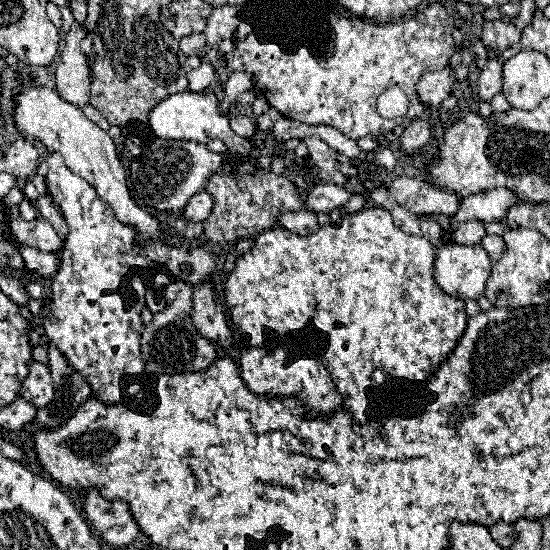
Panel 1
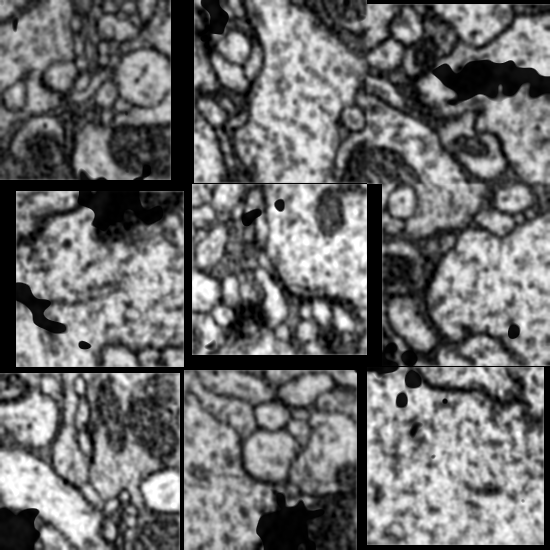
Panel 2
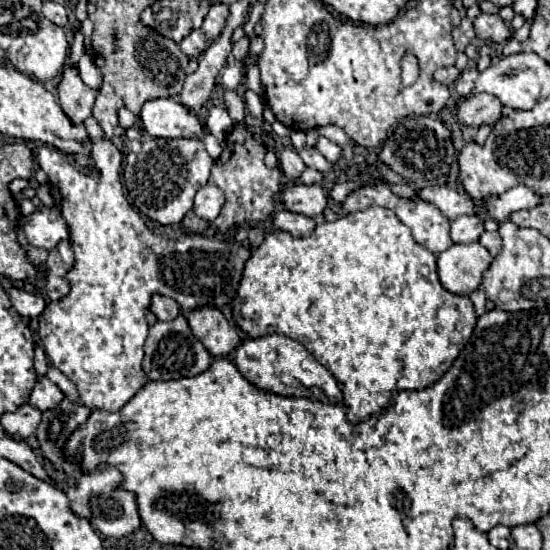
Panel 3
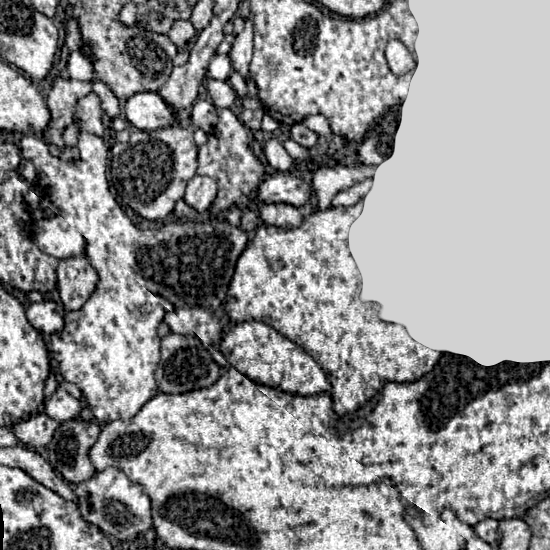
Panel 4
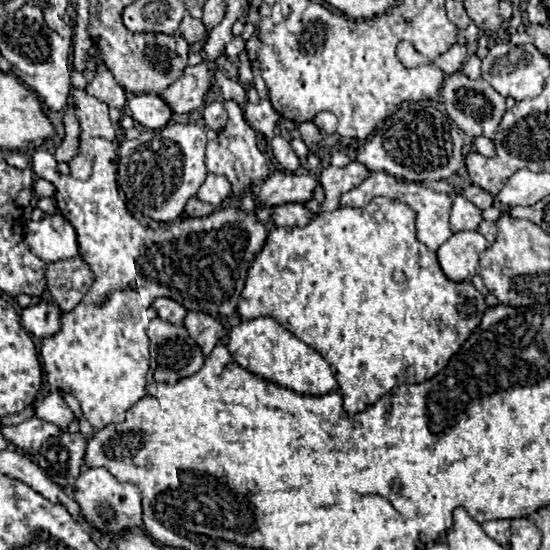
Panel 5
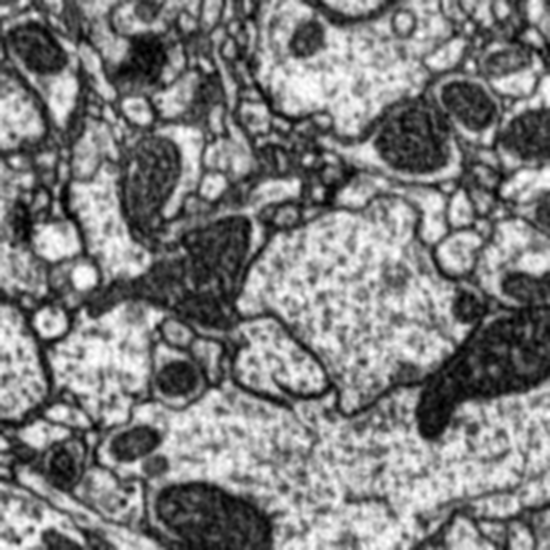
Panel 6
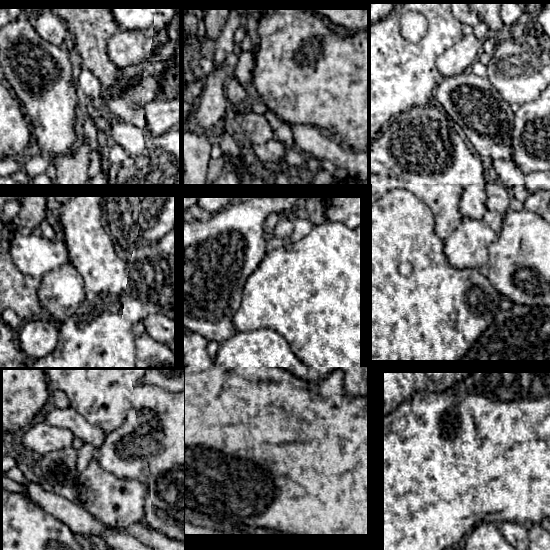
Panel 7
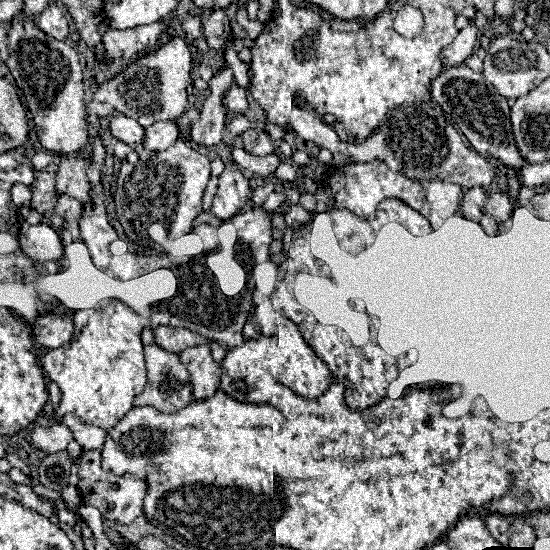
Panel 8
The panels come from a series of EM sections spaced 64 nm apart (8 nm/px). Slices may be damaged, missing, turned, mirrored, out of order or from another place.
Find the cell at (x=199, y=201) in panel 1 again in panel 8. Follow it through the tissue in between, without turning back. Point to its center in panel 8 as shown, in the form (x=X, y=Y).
(x=234, y=190)

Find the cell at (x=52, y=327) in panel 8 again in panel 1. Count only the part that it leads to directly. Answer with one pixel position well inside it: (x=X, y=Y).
(x=11, y=287)

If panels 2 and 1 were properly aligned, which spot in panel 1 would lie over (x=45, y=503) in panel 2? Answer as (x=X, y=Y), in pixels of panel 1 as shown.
(x=49, y=130)

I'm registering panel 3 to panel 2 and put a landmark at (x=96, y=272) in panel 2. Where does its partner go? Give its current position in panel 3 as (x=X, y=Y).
(x=447, y=448)

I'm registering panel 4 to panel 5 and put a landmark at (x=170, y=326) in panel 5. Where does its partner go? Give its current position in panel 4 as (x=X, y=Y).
(x=184, y=344)

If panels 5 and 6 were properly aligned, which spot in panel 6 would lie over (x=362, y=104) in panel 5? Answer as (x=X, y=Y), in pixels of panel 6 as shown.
(x=358, y=104)

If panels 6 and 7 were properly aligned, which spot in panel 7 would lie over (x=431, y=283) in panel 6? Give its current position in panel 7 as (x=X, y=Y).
(x=441, y=276)

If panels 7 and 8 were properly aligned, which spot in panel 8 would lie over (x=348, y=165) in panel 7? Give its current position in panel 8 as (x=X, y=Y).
(x=349, y=154)

